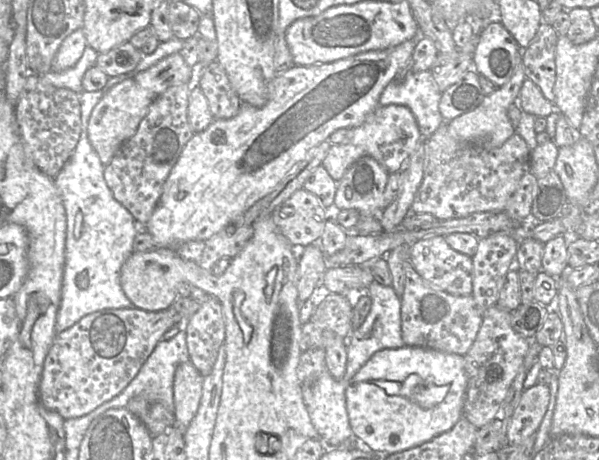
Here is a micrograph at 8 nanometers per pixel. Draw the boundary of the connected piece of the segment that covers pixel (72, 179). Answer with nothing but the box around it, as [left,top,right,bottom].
[54,37,184,334]

